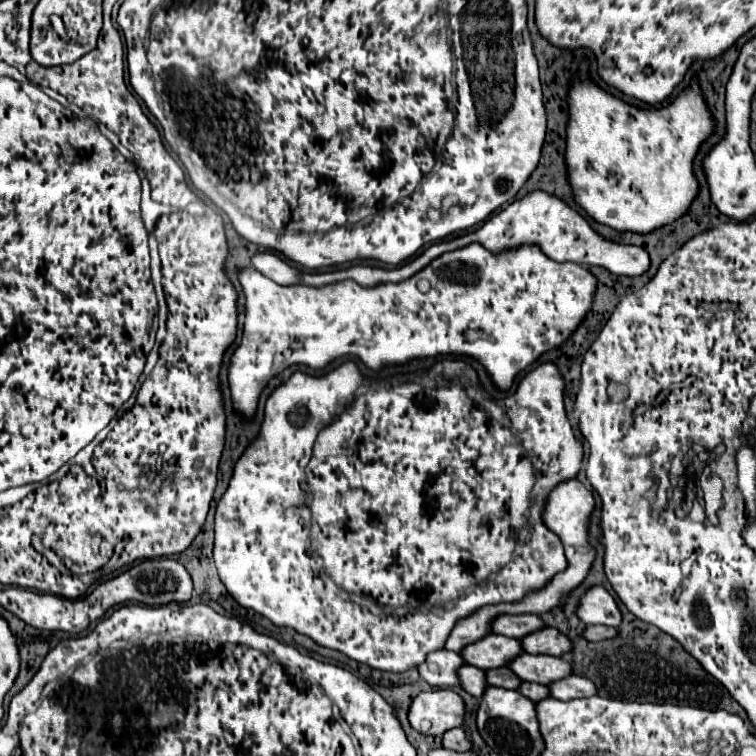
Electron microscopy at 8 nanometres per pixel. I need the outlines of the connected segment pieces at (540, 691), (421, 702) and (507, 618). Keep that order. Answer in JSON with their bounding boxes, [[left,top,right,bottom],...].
[[519,682,549,702],[409,690,465,736],[493,614,543,638]]

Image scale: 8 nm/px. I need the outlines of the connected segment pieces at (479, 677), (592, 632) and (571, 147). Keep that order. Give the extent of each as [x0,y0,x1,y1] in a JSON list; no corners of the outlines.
[[457,666,487,698],[583,626,617,642],[567,72,713,234]]

